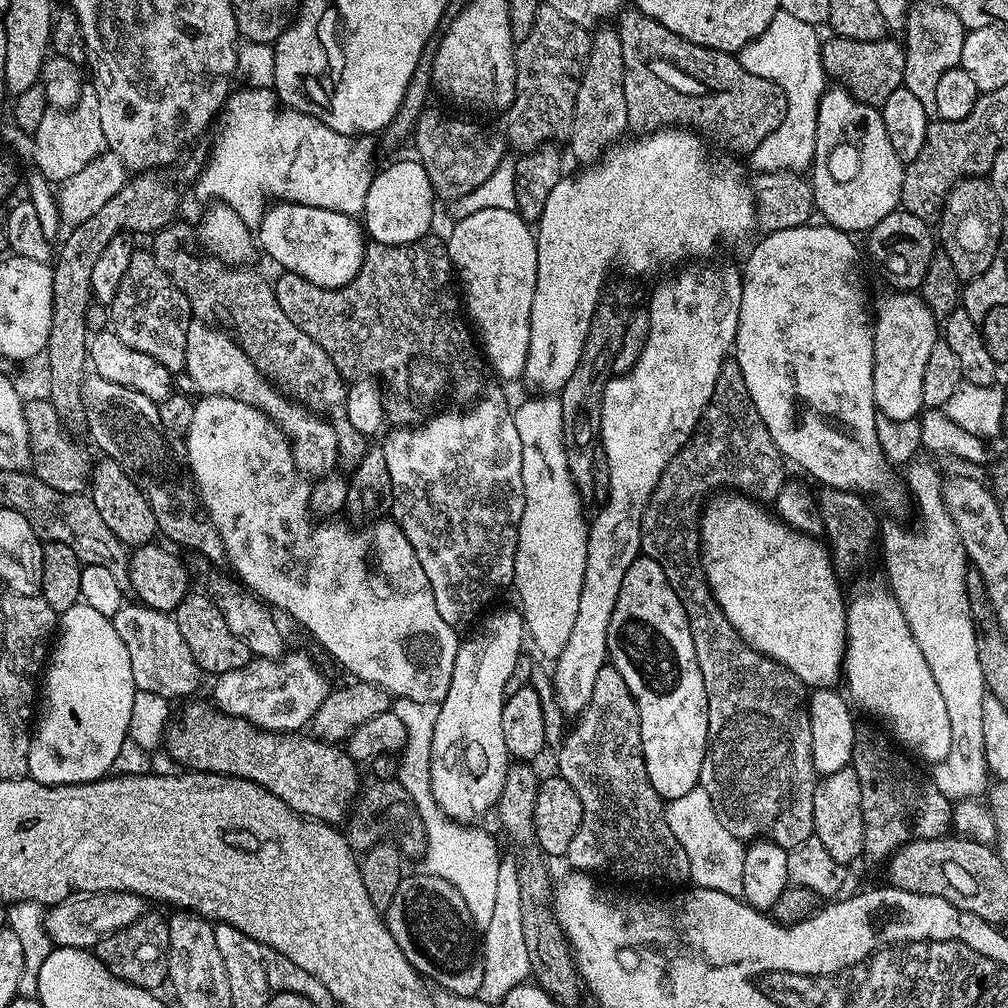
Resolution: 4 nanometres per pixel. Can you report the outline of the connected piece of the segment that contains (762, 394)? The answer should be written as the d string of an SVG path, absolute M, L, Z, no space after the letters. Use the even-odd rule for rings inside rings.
M809 222L802 226L794 226L790 230L774 230L773 232L761 235L760 241L752 248L752 253L748 256L748 261L742 264L742 275L740 281L742 282L742 306L740 307L740 313L738 314L738 330L736 331L736 343L734 345L734 359L736 365L740 367L742 372L742 382L746 384L746 390L748 391L748 401L751 402L752 408L758 414L758 418L762 418L762 422L766 426L766 430L770 430L770 438L774 438L774 446L778 446L780 455L784 457L785 461L797 464L804 472L809 472L814 479L817 480L817 485L825 488L837 488L838 490L846 490L847 492L858 492L861 494L867 494L869 497L881 496L884 499L884 504L888 508L900 508L904 504L904 496L906 498L906 492L903 487L900 488L896 485L896 480L892 477L894 472L893 465L888 463L887 458L882 454L882 446L878 446L878 432L876 430L876 403L874 402L874 338L872 337L874 331L874 320L870 315L870 308L868 312L868 304L864 301L864 284L860 281L860 268L856 265L856 244L851 235L847 232L843 232L841 228L834 228L827 222Z

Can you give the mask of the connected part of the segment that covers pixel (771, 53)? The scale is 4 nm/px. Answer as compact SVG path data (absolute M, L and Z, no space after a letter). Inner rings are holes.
M783 10L774 14L770 26L758 34L758 38L751 40L746 47L741 48L738 53L740 65L750 74L758 74L758 78L766 78L774 81L781 88L786 98L786 118L765 138L750 154L752 160L753 173L758 172L799 172L807 173L812 167L812 159L816 151L814 142L816 141L816 111L820 105L820 97L826 91L826 73L820 58L821 37L816 37L817 29L811 24L802 22L802 18L794 18L794 14Z

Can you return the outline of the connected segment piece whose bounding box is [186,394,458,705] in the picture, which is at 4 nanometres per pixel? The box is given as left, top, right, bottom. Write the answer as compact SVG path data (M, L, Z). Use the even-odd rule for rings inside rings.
M204 394L199 399L194 403L194 418L190 422L190 430L186 437L186 443L188 443L186 468L194 481L194 487L203 511L207 512L212 525L218 530L227 563L232 563L232 568L236 571L237 577L235 576L235 579L251 595L259 598L265 605L271 606L277 613L280 611L285 612L288 616L293 616L352 675L350 677L363 684L372 684L380 691L388 693L392 698L439 705L450 690L450 678L454 674L454 658L458 647L457 629L444 621L442 614L438 614L438 606L434 606L434 594L430 590L426 570L422 570L422 562L418 562L418 554L414 554L414 546L410 546L406 534L402 534L396 521L391 518L385 518L385 520L376 518L360 526L365 526L365 528L356 529L347 528L346 525L339 524L336 518L332 518L329 519L332 520L329 524L316 524L312 528L311 518L313 519L313 517L310 515L308 507L309 481L304 473L298 470L298 466L294 462L291 443L283 438L277 439L274 435L272 421L254 406L246 406L246 402L238 402L238 398L219 394Z

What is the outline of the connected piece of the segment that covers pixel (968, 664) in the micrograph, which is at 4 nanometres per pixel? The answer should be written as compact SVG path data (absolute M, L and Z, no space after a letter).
M915 461L907 467L906 483L907 491L912 494L916 500L918 506L918 529L914 530L900 524L888 524L879 529L878 532L878 548L884 551L884 572L888 575L888 581L886 581L887 587L890 589L892 595L896 597L898 606L901 607L902 614L905 615L906 622L910 626L910 633L914 636L914 641L918 644L922 655L926 658L926 663L930 666L930 673L934 676L934 681L937 682L938 688L942 692L943 701L946 702L947 717L950 718L950 752L946 754L946 758L942 758L931 769L930 775L932 781L938 786L938 790L942 790L942 794L947 796L952 802L958 800L970 800L981 795L980 792L980 776L987 777L989 775L989 768L986 758L986 746L983 745L982 734L982 702L986 695L986 689L984 687L984 679L982 678L982 665L978 663L978 649L974 642L974 626L972 625L972 615L970 614L970 602L968 601L968 595L966 594L966 574L969 569L968 556L964 553L964 547L962 542L958 538L958 530L954 530L954 522L950 518L950 514L946 510L944 505L944 499L942 498L943 477L941 473L936 471L928 464Z

